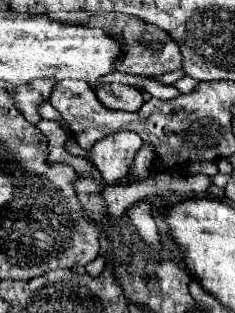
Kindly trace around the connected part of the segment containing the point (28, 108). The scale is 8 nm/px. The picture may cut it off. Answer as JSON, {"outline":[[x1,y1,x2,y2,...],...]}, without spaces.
{"outline":[[30,82,30,86,18,86,16,90,16,106,24,114,24,118,32,124,40,122,38,102,40,98,48,98,54,82]]}

